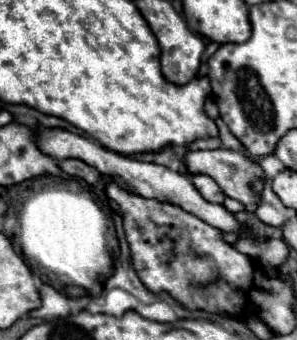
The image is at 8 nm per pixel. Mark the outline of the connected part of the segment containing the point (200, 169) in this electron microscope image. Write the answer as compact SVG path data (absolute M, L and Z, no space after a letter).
M219 148L219 150L185 150L183 158L185 158L187 174L211 176L219 184L219 188L225 192L225 196L243 202L249 212L255 212L257 196L259 196L259 192L263 188L263 180L265 180L265 172L261 170L259 164L247 160L241 152L233 152L233 150L225 150L225 148Z

